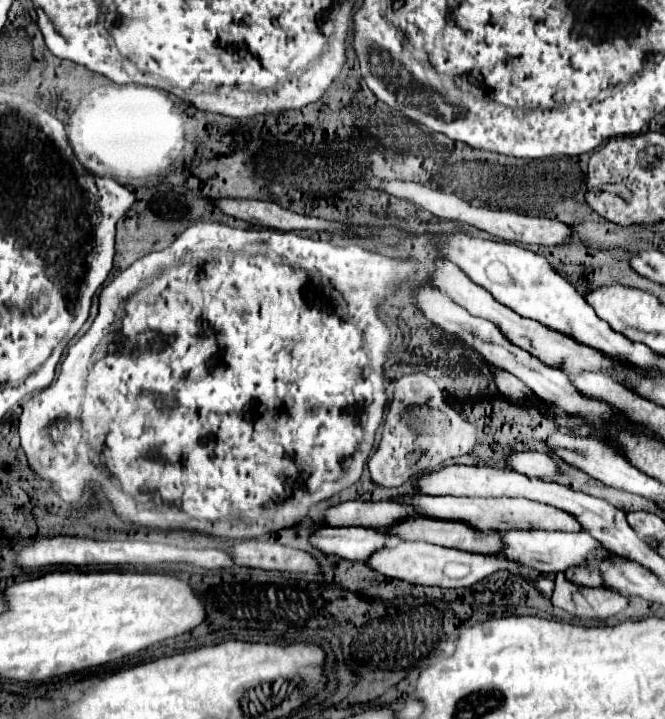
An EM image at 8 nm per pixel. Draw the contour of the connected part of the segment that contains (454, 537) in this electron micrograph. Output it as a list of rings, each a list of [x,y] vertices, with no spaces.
[[[411,517],[379,529],[383,535],[401,541],[425,541],[441,547],[451,547],[469,553],[497,553],[501,549],[499,537],[479,537],[473,529],[461,521],[443,521],[429,517]]]

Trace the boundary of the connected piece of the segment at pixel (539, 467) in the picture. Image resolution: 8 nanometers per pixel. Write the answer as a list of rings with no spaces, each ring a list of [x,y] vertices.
[[[527,451],[527,453],[511,453],[505,457],[505,465],[513,471],[525,473],[529,477],[547,477],[557,473],[555,463],[547,453]]]

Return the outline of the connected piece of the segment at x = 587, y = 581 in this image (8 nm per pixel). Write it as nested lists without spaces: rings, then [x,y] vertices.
[[[583,563],[579,567],[569,567],[565,571],[565,577],[577,585],[585,585],[585,587],[601,587],[605,585],[603,583],[603,577],[599,573],[599,569],[591,563]]]

